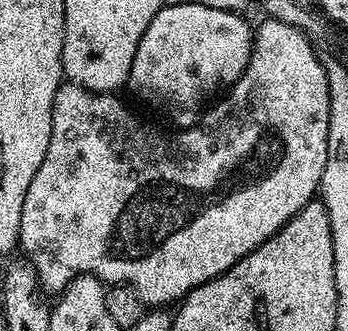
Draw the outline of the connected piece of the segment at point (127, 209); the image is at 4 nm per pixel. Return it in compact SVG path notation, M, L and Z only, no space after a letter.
M265 17L263 21L261 26L255 27L252 36L252 55L242 76L233 86L228 87L223 96L217 97L199 115L196 125L177 129L175 131L177 134L155 134L154 131L147 130L128 111L127 104L122 99L116 98L120 96L115 93L95 94L93 90L87 90L70 81L60 85L54 96L50 148L46 148L46 156L42 164L38 164L38 172L34 172L34 180L30 180L30 189L26 191L26 200L22 203L22 224L18 243L19 249L21 251L24 249L23 257L36 269L41 291L49 295L52 293L52 296L59 295L81 274L90 274L105 284L134 287L138 296L144 301L145 307L171 307L185 298L191 290L214 280L219 274L238 264L238 260L254 252L254 248L270 240L270 236L277 234L307 202L317 197L322 172L326 168L328 159L330 92L328 77L324 71L325 63L320 62L312 51L313 43L303 31L274 18Z

